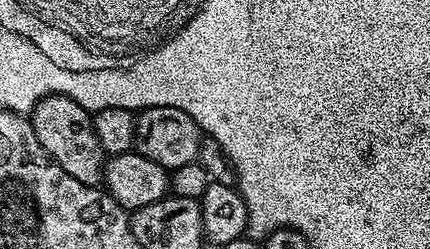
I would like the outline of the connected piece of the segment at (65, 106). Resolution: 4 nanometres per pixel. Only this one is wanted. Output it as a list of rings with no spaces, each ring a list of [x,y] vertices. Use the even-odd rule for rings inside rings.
[[[48,95],[36,103],[30,118],[38,145],[42,145],[42,149],[46,149],[50,158],[70,173],[70,177],[89,185],[101,182],[106,156],[92,128],[92,115],[78,105],[78,101],[70,101],[65,95]]]

